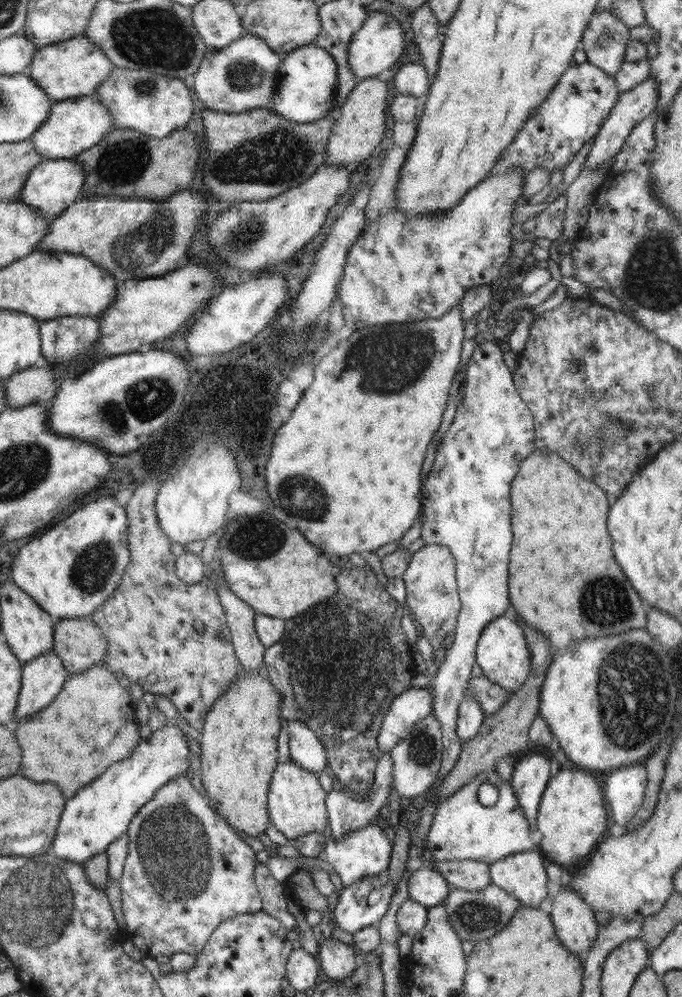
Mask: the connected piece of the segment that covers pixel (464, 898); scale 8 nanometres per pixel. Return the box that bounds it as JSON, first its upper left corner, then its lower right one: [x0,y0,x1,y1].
[443,883,520,942]

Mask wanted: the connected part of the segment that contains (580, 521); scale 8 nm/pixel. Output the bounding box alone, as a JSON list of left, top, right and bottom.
[508,449,646,652]

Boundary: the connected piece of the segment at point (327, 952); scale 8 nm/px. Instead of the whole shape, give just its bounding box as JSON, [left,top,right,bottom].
[318,938,357,980]

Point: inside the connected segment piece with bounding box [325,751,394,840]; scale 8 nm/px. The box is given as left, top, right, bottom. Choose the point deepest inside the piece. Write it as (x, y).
(346, 812)

